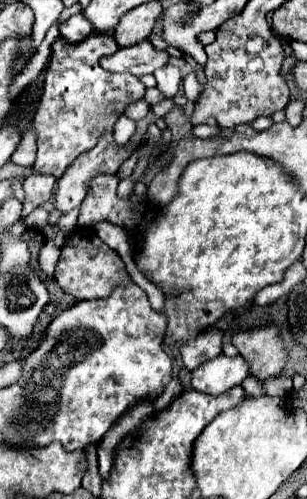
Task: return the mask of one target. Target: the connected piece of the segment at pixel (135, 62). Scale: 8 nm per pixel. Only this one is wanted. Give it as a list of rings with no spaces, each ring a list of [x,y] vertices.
[[[149,41],[135,43],[131,47],[117,49],[113,55],[101,59],[101,67],[109,73],[131,73],[131,75],[147,75],[153,73],[161,65],[167,65],[169,55],[165,51],[155,51]]]

